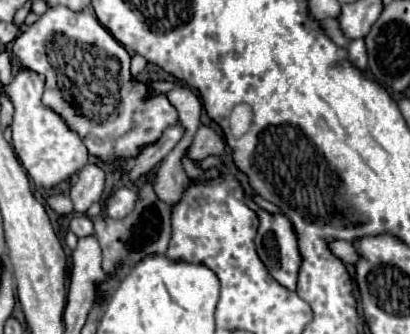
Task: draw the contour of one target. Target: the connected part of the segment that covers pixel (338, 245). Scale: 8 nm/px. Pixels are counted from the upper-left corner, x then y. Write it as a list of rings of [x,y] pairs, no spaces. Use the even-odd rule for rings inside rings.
[[[335,240],[330,243],[330,250],[345,263],[355,266],[358,261],[358,254],[350,242]]]

